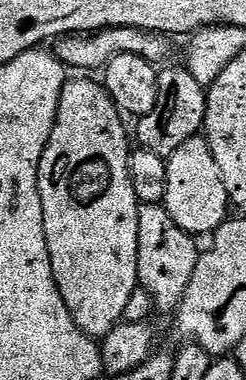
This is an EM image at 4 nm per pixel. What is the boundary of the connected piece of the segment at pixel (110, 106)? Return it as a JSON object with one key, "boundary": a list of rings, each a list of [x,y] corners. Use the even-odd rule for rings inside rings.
{"boundary":[[[70,79],[63,86],[55,126],[51,130],[51,138],[43,150],[43,158],[37,167],[39,174],[39,198],[43,202],[43,234],[47,234],[47,254],[51,254],[51,270],[55,278],[55,286],[79,330],[87,336],[103,338],[117,324],[122,323],[127,310],[127,301],[131,299],[131,294],[137,289],[137,263],[139,262],[139,218],[137,217],[137,195],[135,186],[131,186],[131,174],[129,173],[129,157],[131,147],[131,136],[125,133],[126,121],[122,113],[117,111],[108,92],[100,83],[92,84],[89,80]]]}

